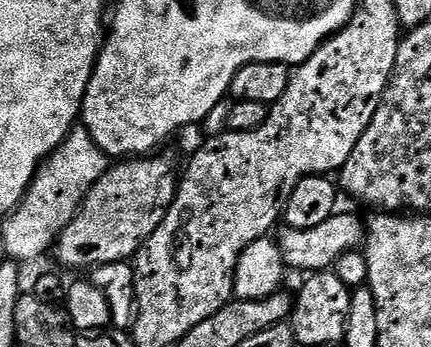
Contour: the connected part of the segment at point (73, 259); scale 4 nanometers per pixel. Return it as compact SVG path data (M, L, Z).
M142 155L111 164L105 175L86 192L74 221L59 237L56 254L60 264L70 269L89 270L117 261L130 261L137 254L166 218L178 191L180 177L177 172L174 174L173 163L158 156L162 155Z

